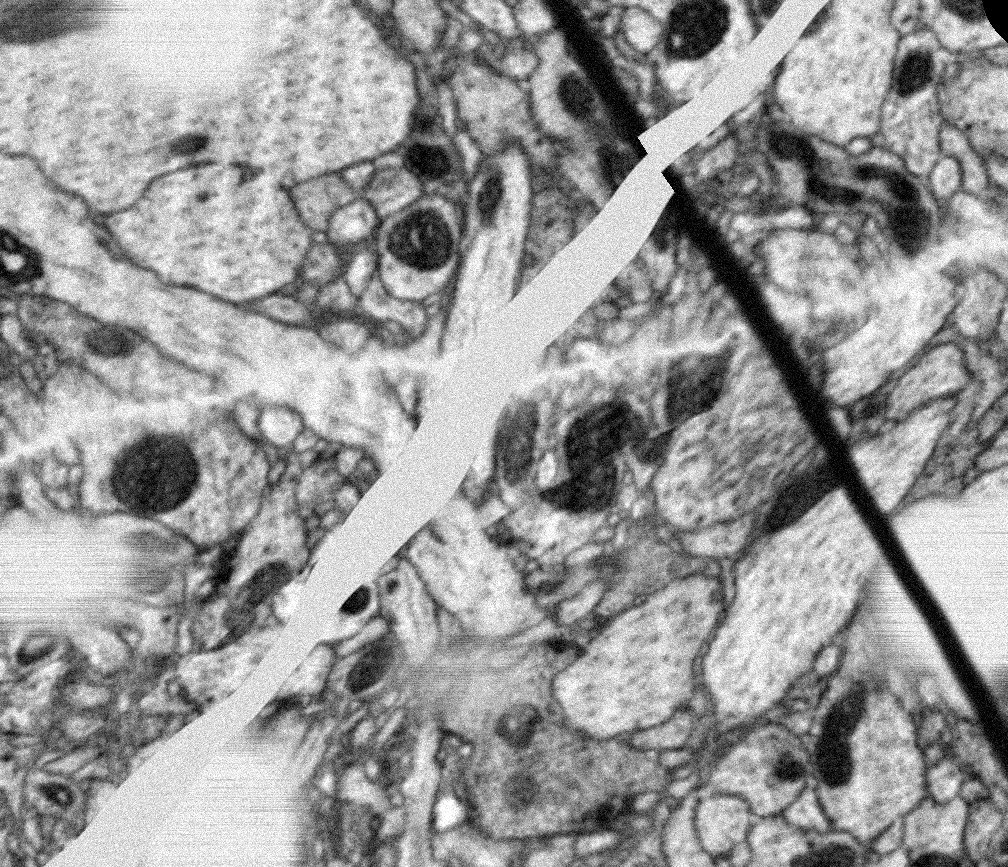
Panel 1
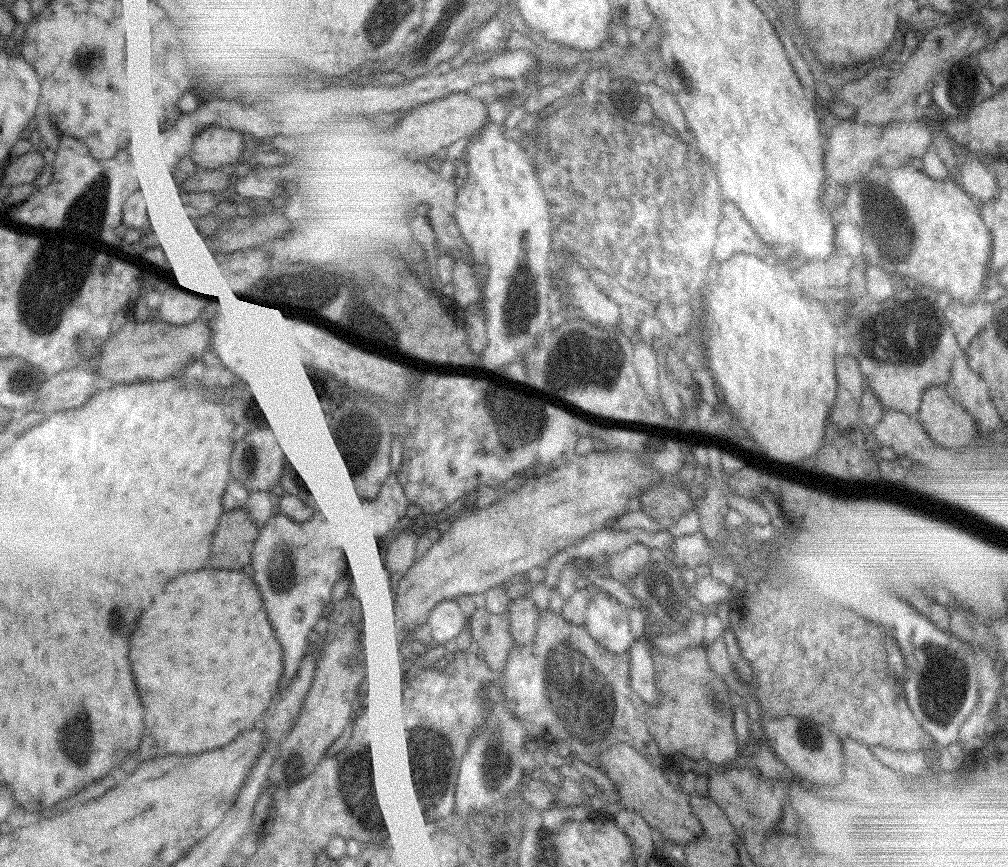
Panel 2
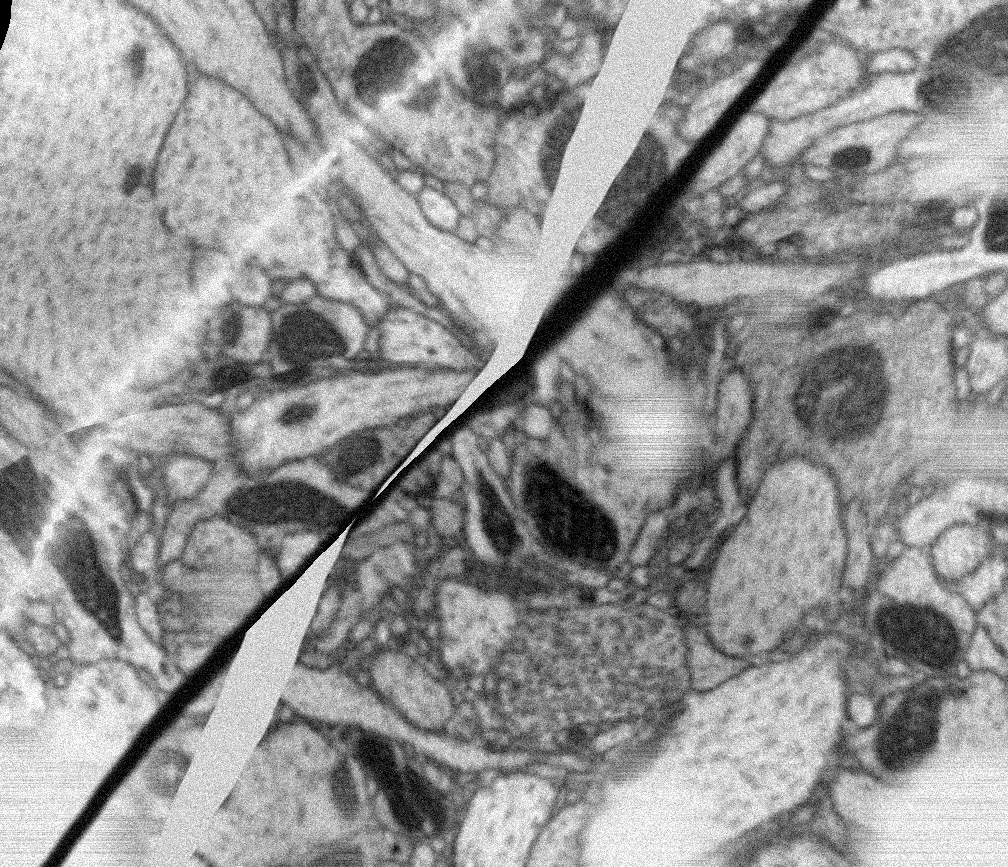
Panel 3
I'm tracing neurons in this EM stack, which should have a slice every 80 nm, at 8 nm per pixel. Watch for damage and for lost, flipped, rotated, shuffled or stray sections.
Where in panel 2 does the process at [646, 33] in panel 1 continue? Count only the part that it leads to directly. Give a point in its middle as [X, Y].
[215, 149]

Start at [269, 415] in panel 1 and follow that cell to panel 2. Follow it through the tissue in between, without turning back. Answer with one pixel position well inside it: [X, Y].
[447, 619]

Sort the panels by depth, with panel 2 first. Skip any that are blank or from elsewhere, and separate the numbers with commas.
2, 3, 1

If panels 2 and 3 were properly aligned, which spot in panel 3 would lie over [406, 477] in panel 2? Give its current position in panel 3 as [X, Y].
[390, 332]

